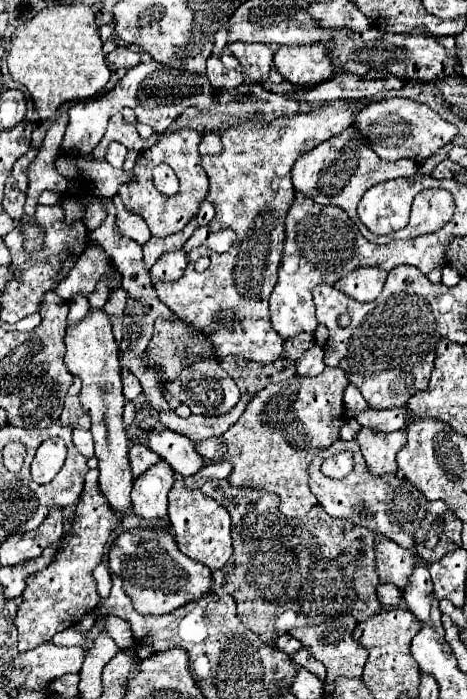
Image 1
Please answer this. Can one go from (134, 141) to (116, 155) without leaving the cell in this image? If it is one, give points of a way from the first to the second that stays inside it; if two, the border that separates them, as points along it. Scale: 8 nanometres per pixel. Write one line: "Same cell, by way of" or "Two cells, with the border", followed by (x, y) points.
Two cells, with the border (105, 160), (110, 143), (123, 143), (129, 150)

